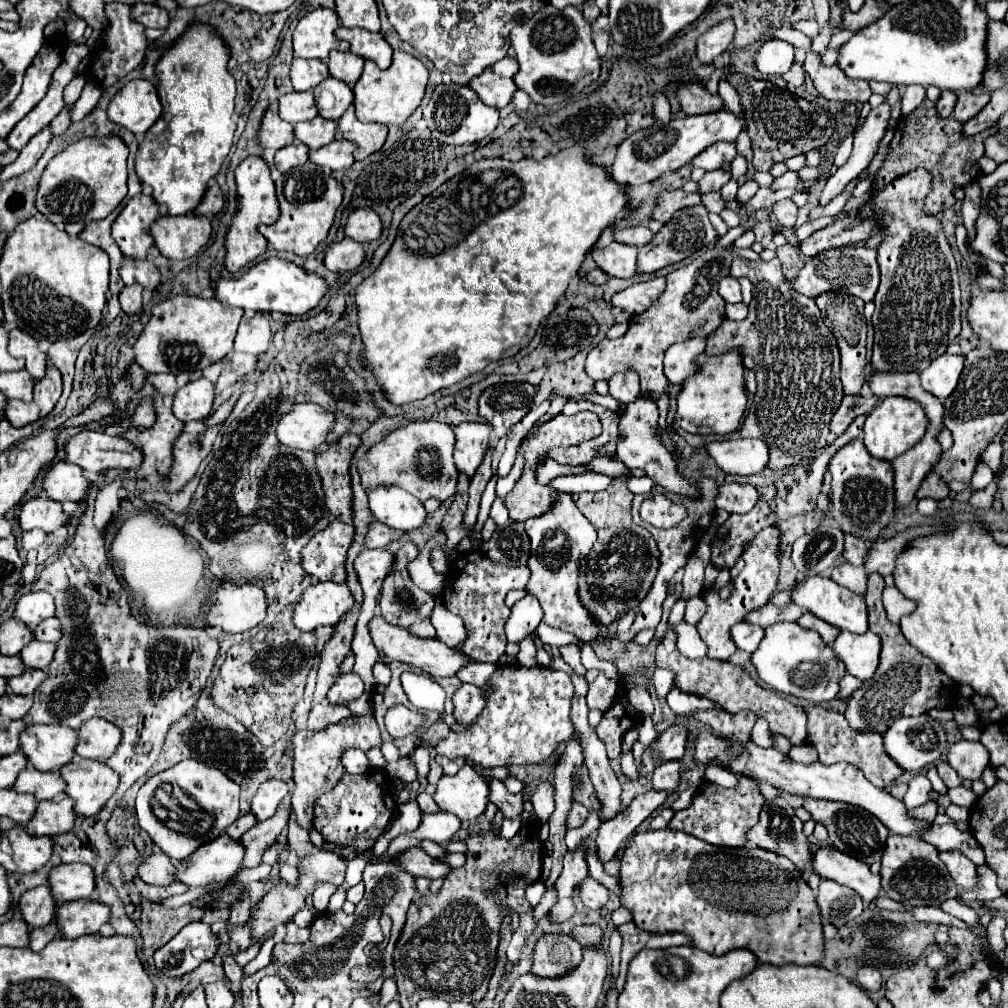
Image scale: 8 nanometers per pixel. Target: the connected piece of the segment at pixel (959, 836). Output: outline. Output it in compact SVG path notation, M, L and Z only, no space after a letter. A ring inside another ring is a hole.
M934 825L928 833L922 835L922 839L936 845L940 851L960 849L976 865L984 863L982 847L978 847L978 841L974 839L974 835L970 835L970 831L960 831L956 825Z

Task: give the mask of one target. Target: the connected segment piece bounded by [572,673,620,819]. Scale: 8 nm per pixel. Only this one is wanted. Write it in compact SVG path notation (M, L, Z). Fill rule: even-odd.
M572 673L572 683L574 683L574 697L572 697L572 723L574 723L574 733L576 733L576 741L580 743L582 747L582 753L584 753L584 765L590 769L590 777L592 777L592 783L594 783L594 789L602 801L602 815L604 819L612 819L618 811L620 811L620 783L616 779L616 773L612 771L610 767L610 759L606 755L606 749L604 749L604 743L602 739L598 739L596 735L596 729L588 723L588 705L586 705L586 691L588 691L588 681L584 675L576 675Z

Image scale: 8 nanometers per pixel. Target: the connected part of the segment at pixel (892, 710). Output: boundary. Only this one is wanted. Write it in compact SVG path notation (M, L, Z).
M870 575L864 599L868 603L870 631L874 631L882 639L880 667L876 669L872 681L864 681L862 687L854 691L852 699L848 701L848 709L844 713L854 729L880 733L884 733L898 717L922 715L928 713L932 707L946 709L958 697L958 685L950 677L946 679L932 659L922 657L922 653L916 647L910 647L900 627L888 621L886 611L882 607L882 589L884 589L882 575Z

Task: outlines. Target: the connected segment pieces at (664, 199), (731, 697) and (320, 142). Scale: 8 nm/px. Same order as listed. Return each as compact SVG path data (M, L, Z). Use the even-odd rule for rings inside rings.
M662 191L658 207L652 213L652 219L660 221L660 223L668 223L670 217L674 215L674 211L678 211L682 207L694 207L694 205L702 205L700 195L696 195L696 193L688 195L684 191Z
M670 625L666 637L656 647L656 667L672 671L676 687L680 687L686 693L702 695L702 697L706 697L710 701L718 701L730 713L754 711L758 717L768 721L772 731L786 735L794 745L804 745L804 741L806 741L806 713L804 713L802 705L780 697L772 689L760 687L748 675L748 671L744 667L740 667L740 665L734 665L734 663L728 663L728 661L720 661L720 659L710 659L710 657L688 659L684 655L678 655L676 637L678 635L676 635L674 627Z
M316 117L306 123L294 125L294 135L306 143L310 149L320 149L336 139L336 121Z

